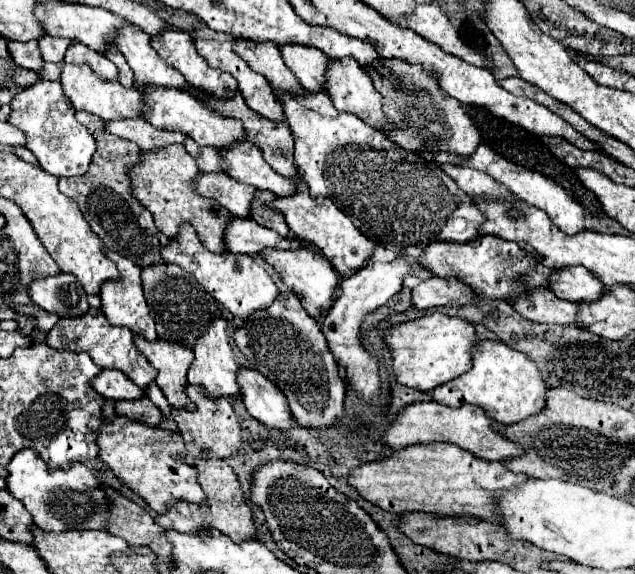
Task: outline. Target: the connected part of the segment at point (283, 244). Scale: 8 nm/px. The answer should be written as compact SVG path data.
M231 220L227 224L225 232L225 244L227 250L233 254L247 254L247 256L261 256L267 248L279 248L279 250L295 250L299 248L299 242L295 238L283 238L275 230L263 228L255 224L255 220Z

